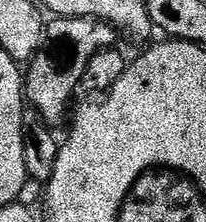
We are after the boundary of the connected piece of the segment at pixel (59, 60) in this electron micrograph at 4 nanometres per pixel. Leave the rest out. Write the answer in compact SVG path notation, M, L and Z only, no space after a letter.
M55 16L46 23L43 42L25 70L26 101L30 105L31 102L35 105L35 110L44 123L52 124L51 122L59 122L63 117L64 119L68 117L72 109L71 97L74 96L75 89L80 89L89 60L97 51L114 47L115 37L117 37L115 27L107 22L100 22L98 18Z

